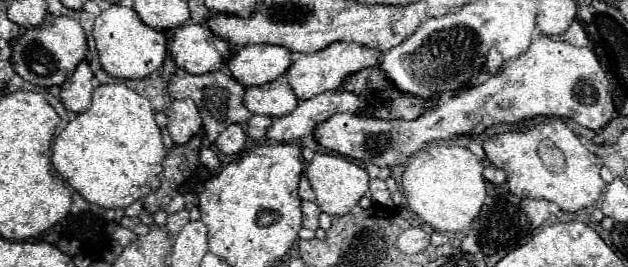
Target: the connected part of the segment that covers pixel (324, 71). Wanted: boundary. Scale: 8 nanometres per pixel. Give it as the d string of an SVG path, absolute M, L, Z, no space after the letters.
M337 41L337 43L325 47L317 53L311 53L311 55L293 53L293 63L287 71L287 79L289 79L289 85L293 87L293 91L299 99L309 99L309 97L315 97L319 93L339 89L341 83L355 71L361 71L365 67L377 67L379 65L379 55L381 53L373 47Z

